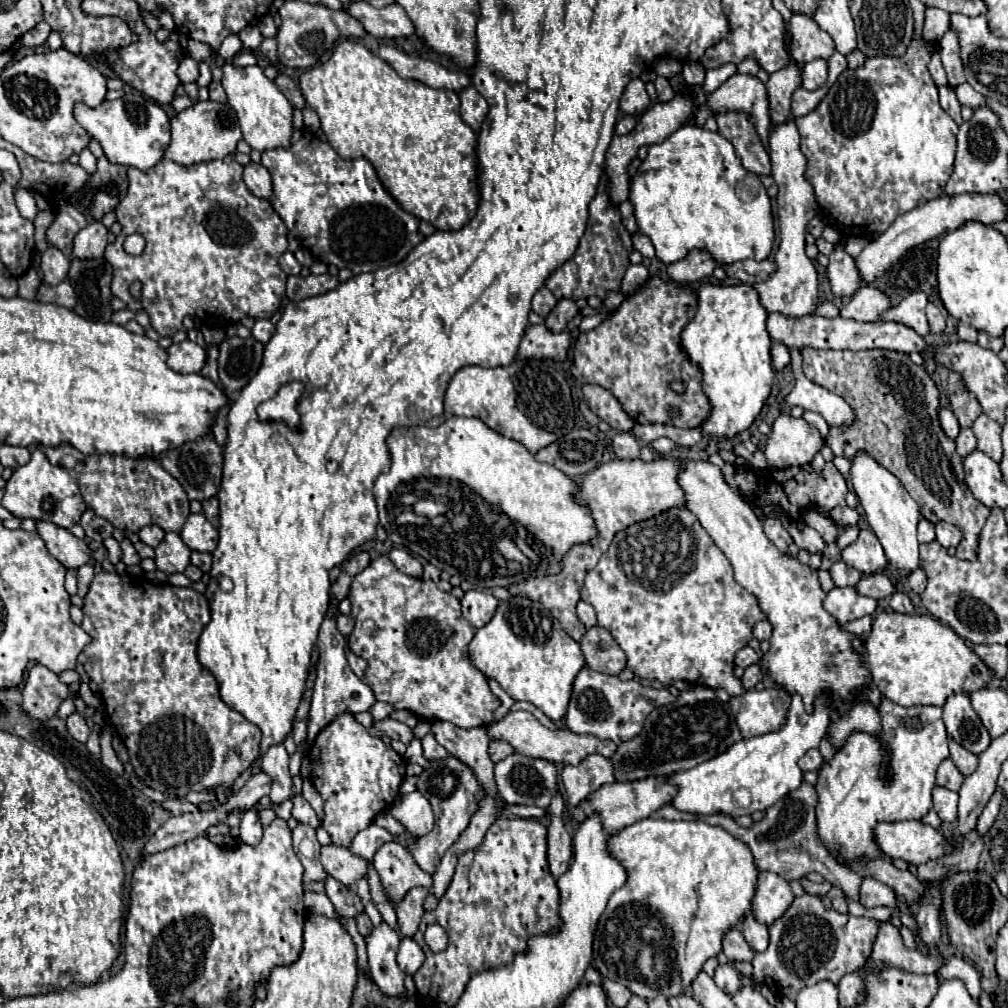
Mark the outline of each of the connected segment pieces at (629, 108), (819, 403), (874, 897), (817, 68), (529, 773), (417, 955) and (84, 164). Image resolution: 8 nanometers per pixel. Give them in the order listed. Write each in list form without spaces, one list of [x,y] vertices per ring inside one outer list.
[[[635,78],[627,84],[627,88],[621,96],[619,108],[623,114],[629,114],[629,116],[641,116],[649,108],[649,96],[645,92],[645,84],[639,78]]]
[[[798,348],[790,349],[791,368],[795,374],[795,388],[784,397],[787,406],[801,406],[805,410],[819,412],[829,426],[845,426],[853,422],[853,412],[849,404],[845,404],[843,398],[837,394],[831,394],[829,390],[811,384],[811,380],[805,378],[803,374],[803,358]]]
[[[869,876],[863,878],[863,882],[861,882],[859,902],[865,908],[877,908],[877,906],[895,908],[897,906],[895,892],[891,892],[891,888],[887,888],[887,884],[883,884],[875,878],[869,878]]]
[[[811,60],[803,66],[803,88],[817,90],[827,82],[827,60]]]
[[[511,754],[495,764],[495,784],[497,792],[509,804],[525,804],[525,806],[543,806],[547,808],[553,792],[557,790],[557,770],[555,764],[547,760],[535,760],[523,754]]]
[[[403,938],[399,952],[397,952],[397,964],[405,974],[415,974],[423,966],[425,954],[421,946],[413,938]]]
[[[85,148],[85,150],[79,154],[79,158],[81,158],[81,160],[79,160],[79,164],[81,164],[81,168],[83,168],[85,172],[89,172],[89,174],[91,174],[91,172],[95,172],[97,158],[89,152],[89,148]]]

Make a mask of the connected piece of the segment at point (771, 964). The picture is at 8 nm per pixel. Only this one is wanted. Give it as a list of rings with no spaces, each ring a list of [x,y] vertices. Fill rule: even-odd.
[[[803,894],[795,898],[789,910],[769,926],[769,948],[757,952],[753,964],[753,978],[767,984],[771,992],[779,998],[795,1000],[803,986],[817,984],[819,980],[829,980],[839,984],[839,980],[863,966],[865,958],[873,950],[873,942],[879,934],[881,922],[865,916],[841,914],[827,908],[819,896]]]

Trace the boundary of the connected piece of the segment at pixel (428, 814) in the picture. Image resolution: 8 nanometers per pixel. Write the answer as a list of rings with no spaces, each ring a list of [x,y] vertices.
[[[417,790],[411,794],[401,794],[391,806],[391,814],[405,826],[405,832],[409,832],[413,838],[427,836],[435,824],[431,806],[423,796],[419,796]]]

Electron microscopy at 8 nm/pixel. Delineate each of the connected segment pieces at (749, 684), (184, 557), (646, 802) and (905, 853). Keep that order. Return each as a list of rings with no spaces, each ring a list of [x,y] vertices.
[[[753,664],[753,666],[749,666],[749,668],[745,670],[743,678],[741,678],[741,682],[743,682],[743,688],[745,688],[745,690],[751,690],[751,688],[755,688],[755,684],[763,680],[763,674],[765,674],[765,672],[763,672],[763,668],[761,668],[759,664]]]
[[[167,532],[163,538],[163,544],[155,548],[157,570],[165,574],[185,572],[185,568],[189,566],[189,556],[191,556],[191,550],[183,544],[179,534],[175,532]]]
[[[667,778],[663,780],[637,780],[635,784],[609,784],[607,788],[599,788],[599,792],[595,792],[595,796],[591,796],[591,800],[587,800],[587,804],[583,804],[583,808],[573,808],[571,816],[577,822],[583,822],[587,816],[591,816],[591,812],[601,814],[603,820],[603,828],[607,828],[607,832],[621,832],[623,828],[649,818],[653,812],[657,812],[661,806],[665,806],[671,796],[675,796],[675,788],[671,788],[667,784]]]
[[[911,820],[911,822],[879,822],[875,826],[875,844],[879,850],[895,860],[901,858],[907,864],[919,866],[927,860],[935,860],[943,854],[951,854],[949,842],[933,828]]]

